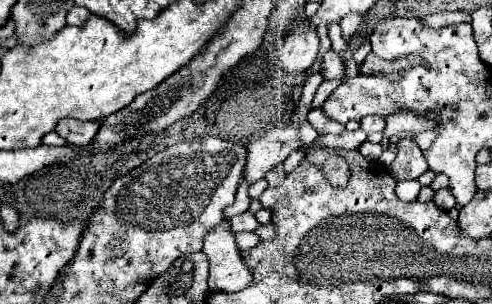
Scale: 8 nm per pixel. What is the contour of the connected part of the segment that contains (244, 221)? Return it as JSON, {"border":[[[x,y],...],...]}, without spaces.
{"border":[[[249,210],[233,216],[229,222],[231,222],[231,230],[233,230],[233,232],[241,232],[241,230],[253,232],[253,230],[259,226],[259,222],[255,220],[255,216],[253,216]]]}

